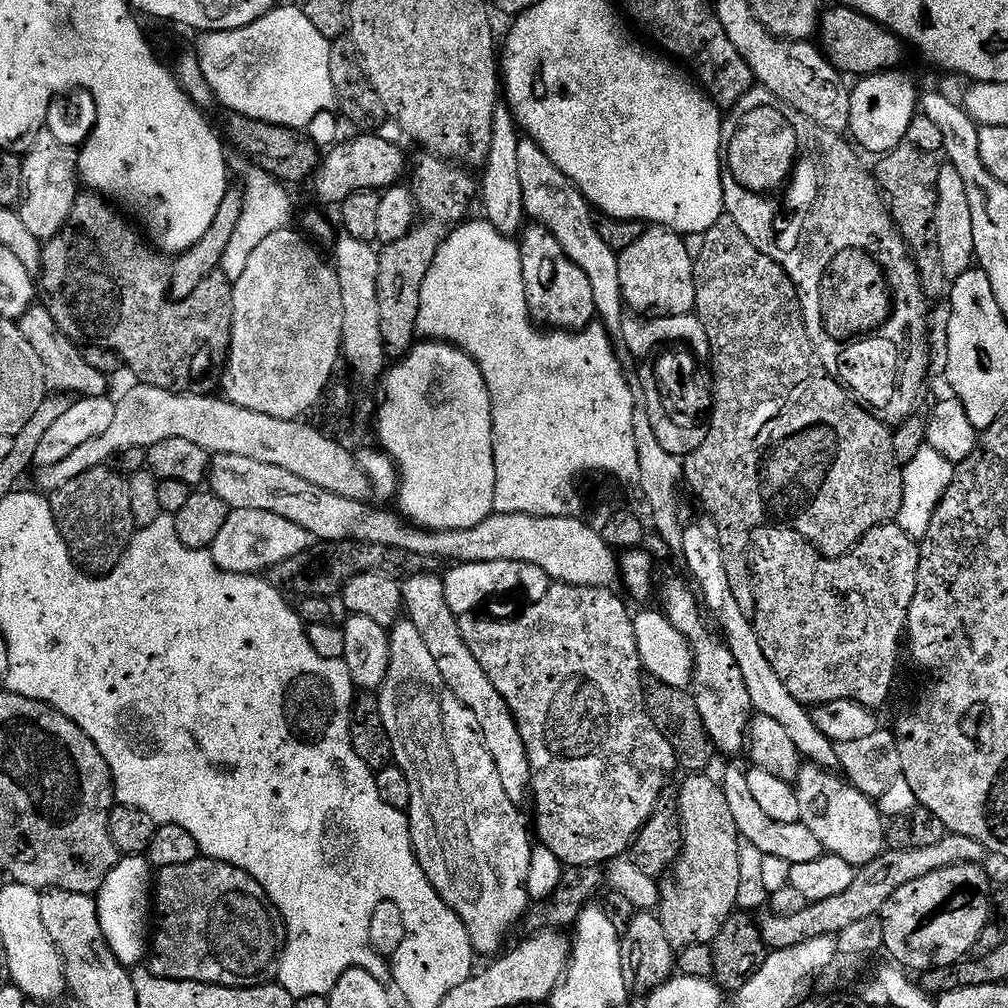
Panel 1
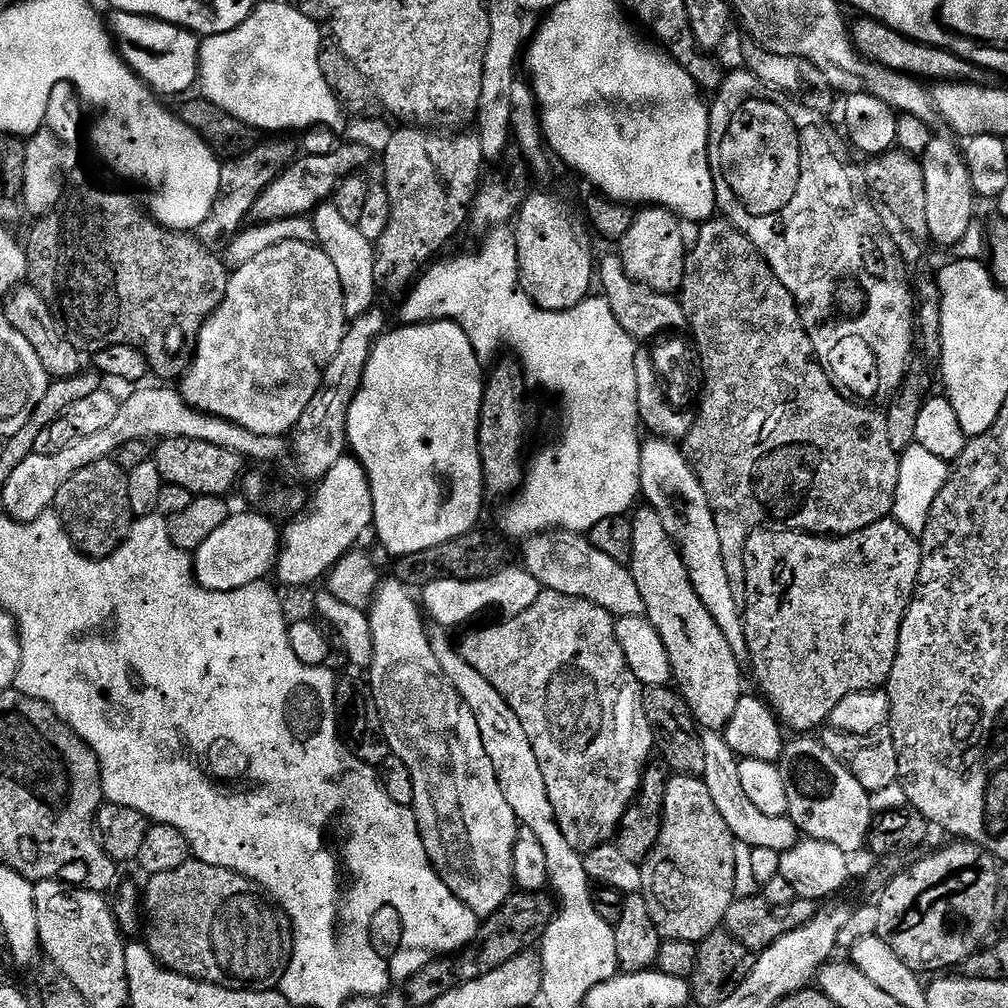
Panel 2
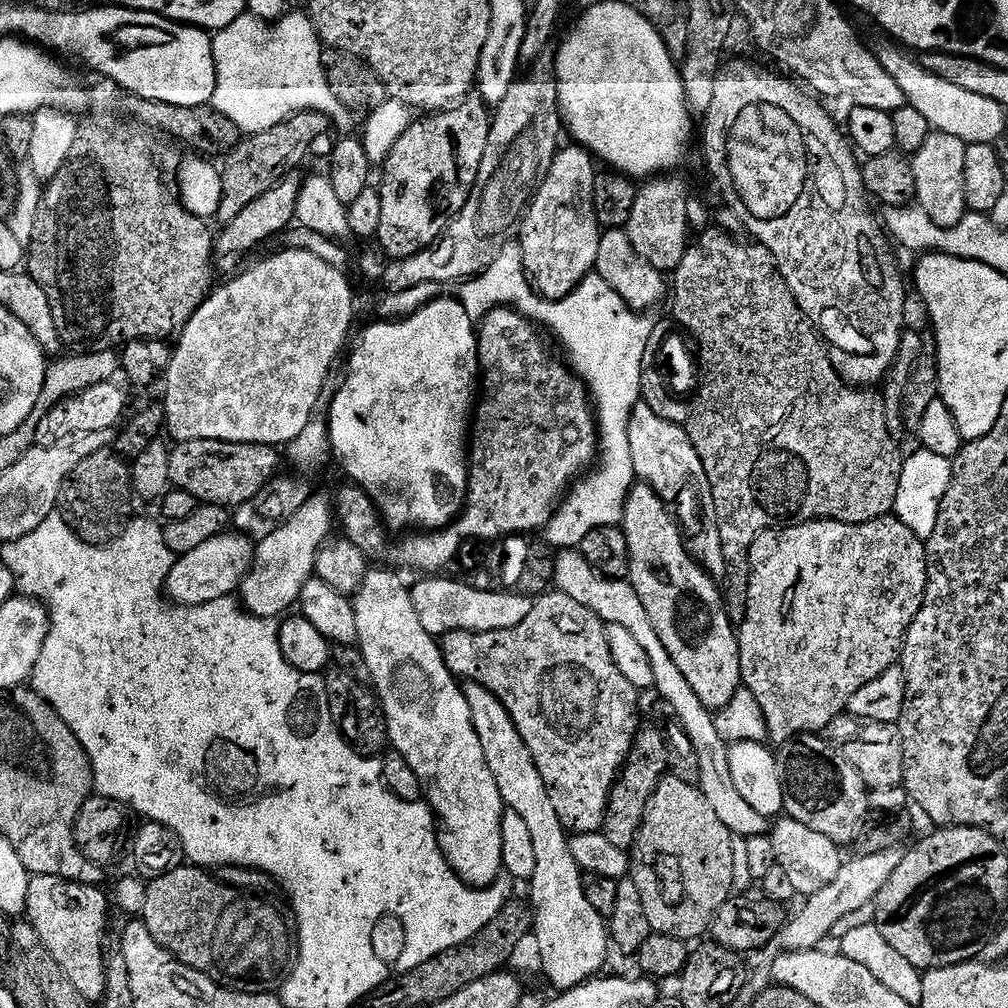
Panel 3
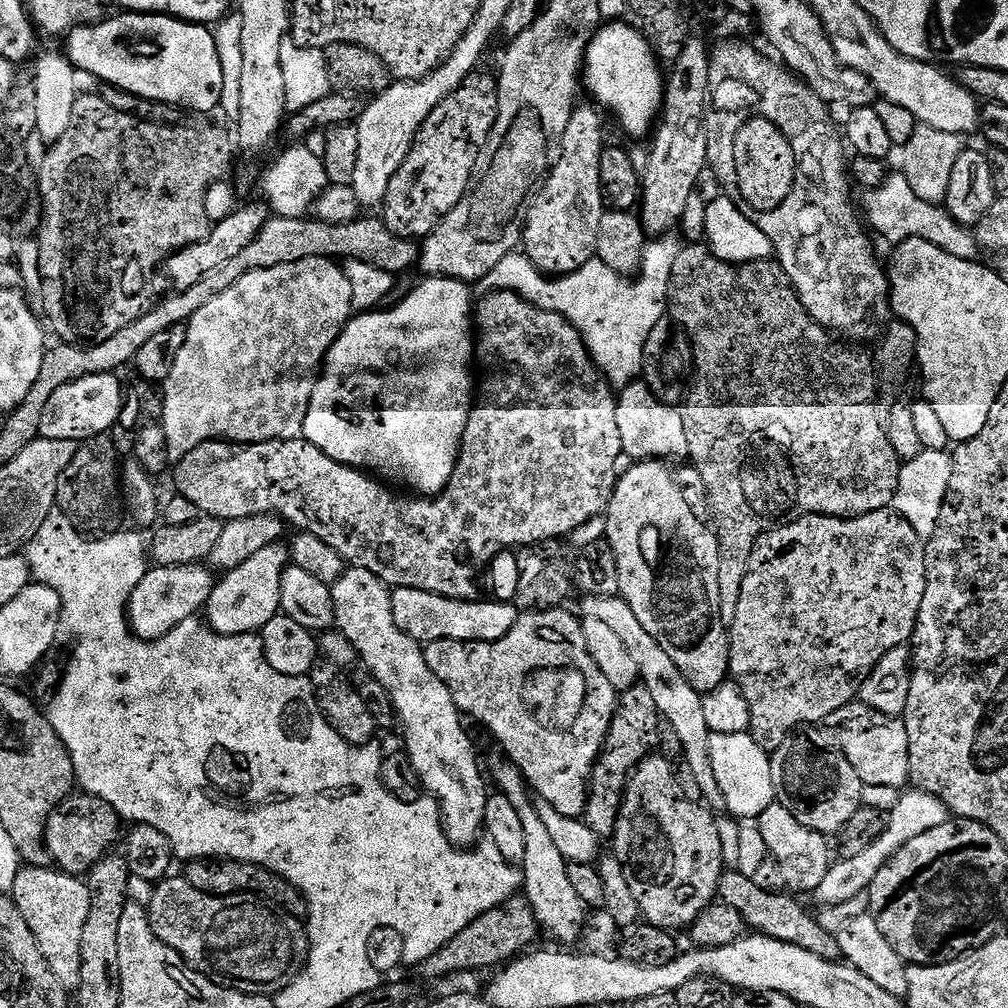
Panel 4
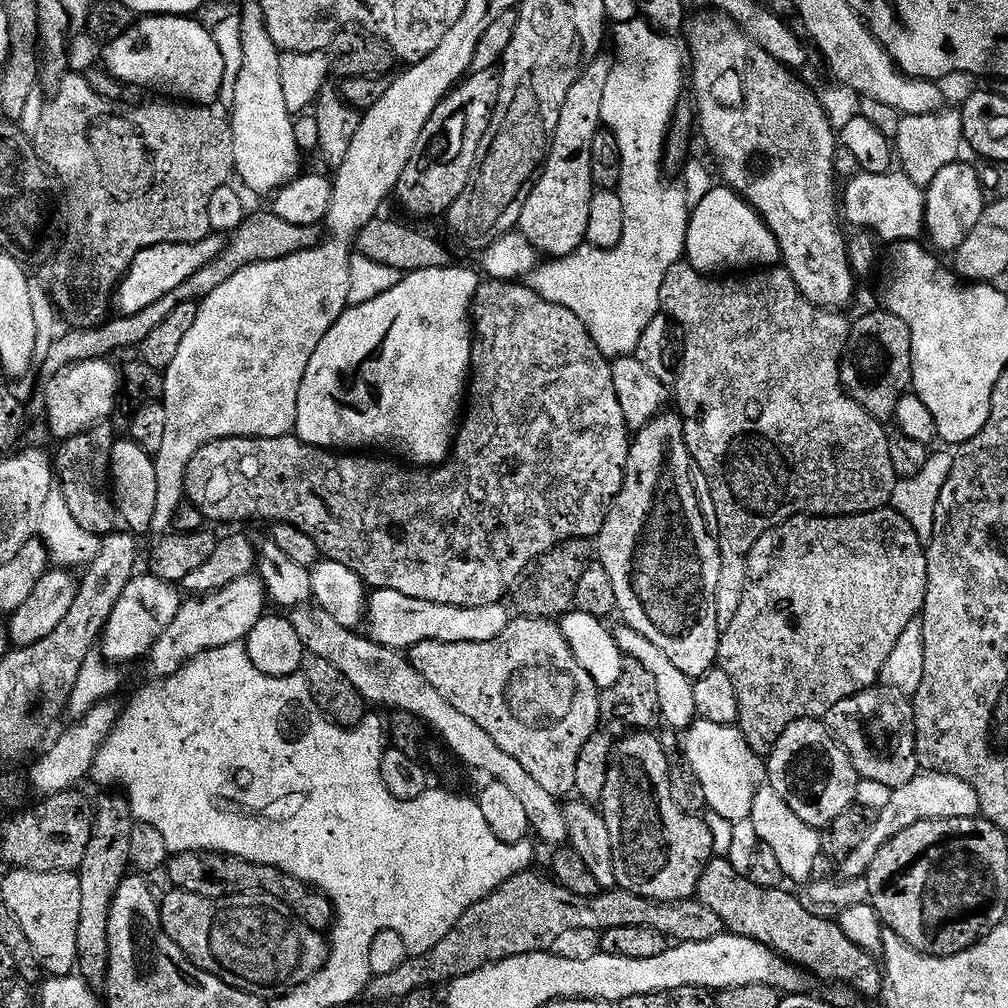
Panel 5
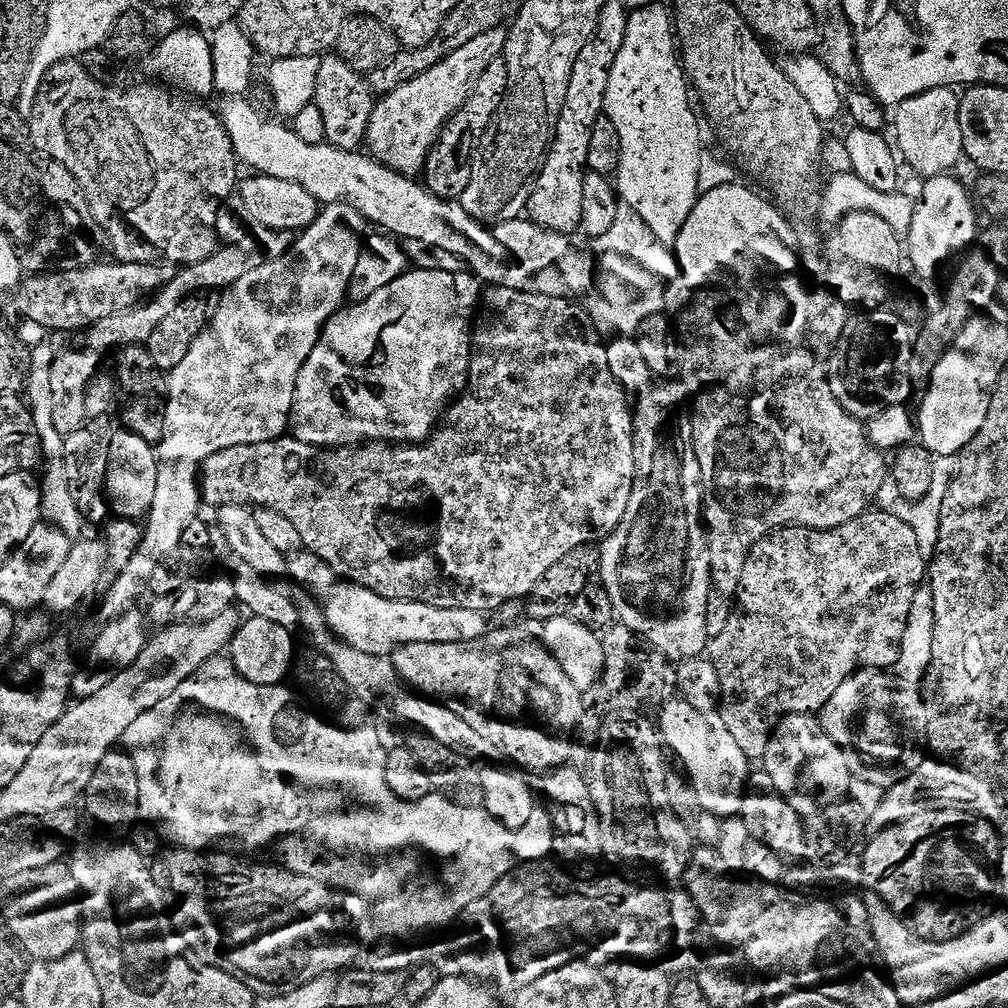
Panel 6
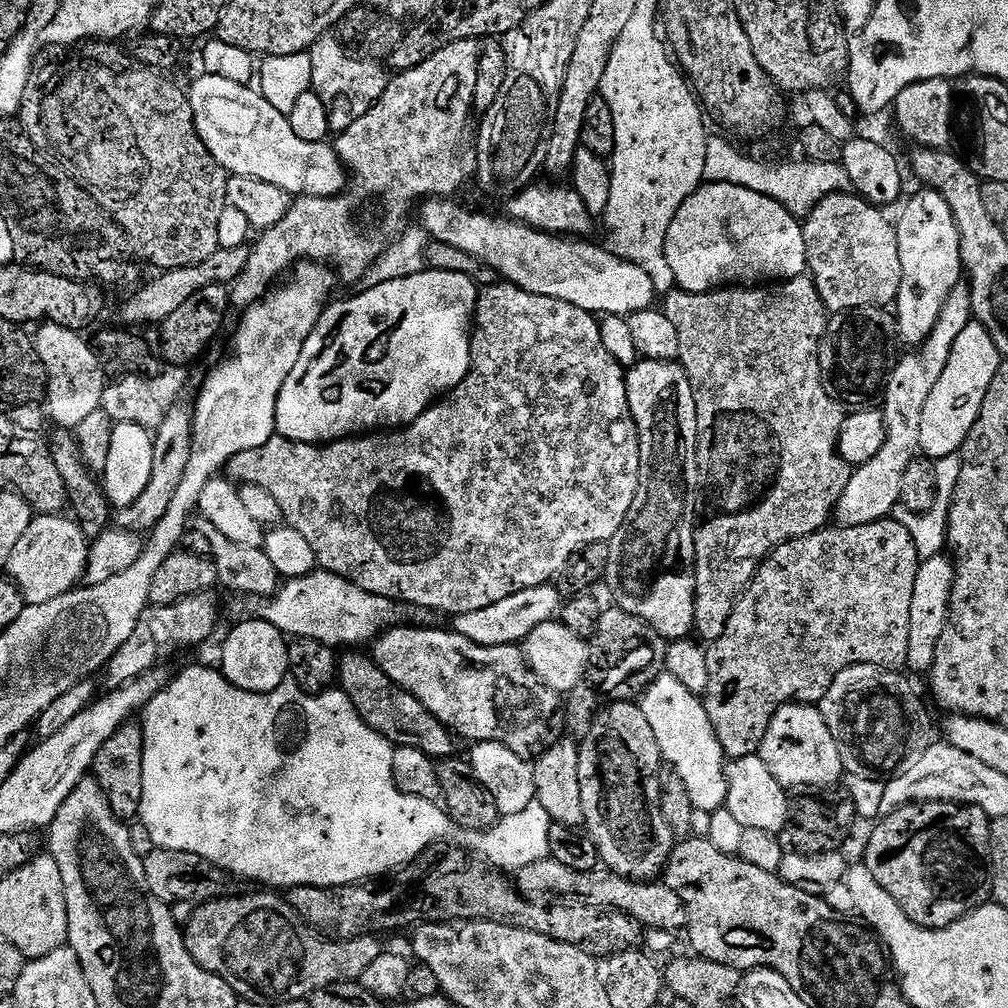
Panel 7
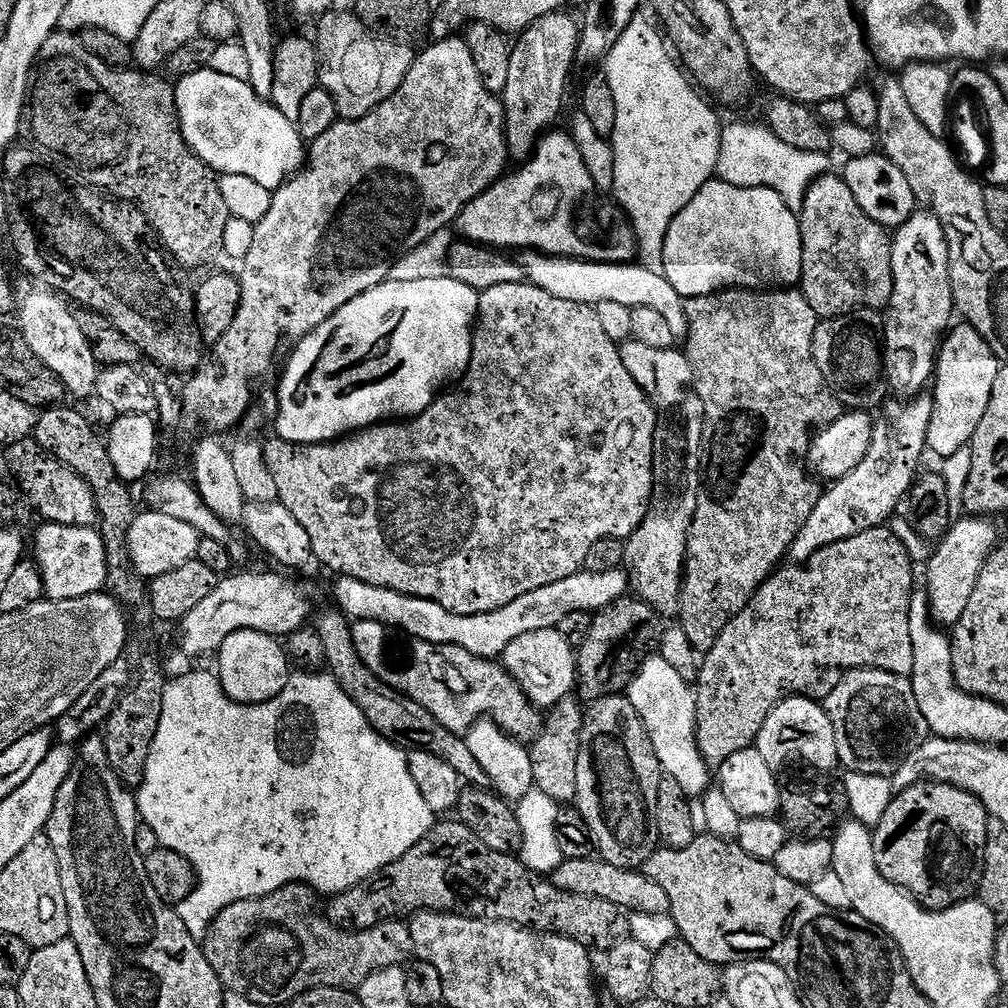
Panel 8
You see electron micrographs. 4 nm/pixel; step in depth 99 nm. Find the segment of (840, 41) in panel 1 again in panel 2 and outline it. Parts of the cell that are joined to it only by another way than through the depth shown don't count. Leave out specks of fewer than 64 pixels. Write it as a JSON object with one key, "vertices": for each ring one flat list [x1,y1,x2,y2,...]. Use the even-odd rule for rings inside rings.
{"vertices":[[860,18,856,25,854,23,851,25,850,31,852,44,856,51,871,64,900,72,903,76,912,76,921,82,933,80,931,83,936,86,967,83,983,85,985,83,985,69,979,68,977,64,971,64,969,60,964,60,958,54,945,48,935,48,929,44,912,40,909,36,904,36,898,30,877,20]]}

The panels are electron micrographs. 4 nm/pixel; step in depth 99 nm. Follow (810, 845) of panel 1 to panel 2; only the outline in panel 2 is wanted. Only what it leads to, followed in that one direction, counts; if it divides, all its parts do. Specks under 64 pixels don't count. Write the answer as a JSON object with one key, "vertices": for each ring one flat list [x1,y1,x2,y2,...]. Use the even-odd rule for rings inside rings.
{"vertices":[[705,731,704,737,698,740,699,747,704,750,704,770,702,779,710,790,710,796,714,798,714,804,718,806,718,812,722,818,726,818,726,826,730,826,732,835,745,849,774,850,781,854,788,852,800,843,802,833,792,821,791,816,771,816,762,814,750,798,746,798,746,790,742,790,742,778,738,778,740,760,730,750,728,743,724,741,720,732]]}

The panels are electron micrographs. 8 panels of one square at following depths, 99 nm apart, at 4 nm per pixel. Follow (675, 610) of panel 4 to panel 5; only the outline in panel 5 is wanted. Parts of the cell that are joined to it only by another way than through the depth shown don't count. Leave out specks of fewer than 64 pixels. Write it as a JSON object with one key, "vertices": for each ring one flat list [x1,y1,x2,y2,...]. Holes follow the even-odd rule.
{"vertices":[[665,410,635,433,628,450,624,485,608,510,600,535,595,537,594,548,598,562,610,574,618,616,624,619,621,621,638,630,642,638,650,638,682,674,695,678,717,667,722,630,716,617,720,546,717,537,708,533,692,472,694,465,684,437,684,419,679,411]]}

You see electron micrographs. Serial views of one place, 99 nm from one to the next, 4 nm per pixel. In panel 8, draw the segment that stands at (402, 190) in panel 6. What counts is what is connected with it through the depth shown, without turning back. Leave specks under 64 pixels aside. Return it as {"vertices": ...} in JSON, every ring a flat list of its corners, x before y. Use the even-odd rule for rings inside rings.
{"vertices":[[209,66,201,72,179,77,174,87,180,132,193,154,206,166,210,166,213,172,220,176,242,174,242,178,254,178,258,186,275,190,305,167,306,142,300,136,293,120,286,118,286,114,282,114,273,103,257,95,247,80,226,78,226,74,218,74],[531,250,523,253,518,263,524,267,527,283,535,288,546,290,554,294,554,298,562,298,566,302,582,302,583,304,598,305,602,302,618,302,627,308,641,308,646,306,657,314,670,326,670,331,678,338,687,337,688,323,684,309,685,297,670,286,663,271,655,272,645,268,639,262,630,264,599,264,589,260,569,260,566,256,546,256,543,252]]}

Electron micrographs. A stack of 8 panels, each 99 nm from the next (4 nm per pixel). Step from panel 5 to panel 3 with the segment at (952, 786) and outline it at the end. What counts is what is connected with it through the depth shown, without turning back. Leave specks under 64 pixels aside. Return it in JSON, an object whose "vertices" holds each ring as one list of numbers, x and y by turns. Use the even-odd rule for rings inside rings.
{"vertices":[[903,847,894,850,882,850,882,854,870,854,869,856,856,856,852,861,841,863,838,870,838,878,830,882,830,886,822,886,812,896,803,901,800,913,796,917,789,919,780,931,778,946,780,952,811,952,819,949,820,944,825,939,831,937,834,925,854,910,859,910,862,906,873,903,876,895,890,882,890,874,898,870,899,864,904,857]]}

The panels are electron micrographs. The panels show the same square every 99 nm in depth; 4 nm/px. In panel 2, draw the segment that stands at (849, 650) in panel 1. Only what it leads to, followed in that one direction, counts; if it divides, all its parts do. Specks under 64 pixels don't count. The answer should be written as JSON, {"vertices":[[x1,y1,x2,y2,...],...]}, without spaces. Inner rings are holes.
{"vertices":[[885,518,858,530,849,536,835,538,811,532,793,532,791,530,757,530,750,534,744,551,744,565,748,575,748,599,743,601,744,633,748,642,750,664,756,667,756,676,764,687,763,695,770,701,780,717,781,725,796,734,812,734,816,727,827,721,829,714,846,698,855,692,880,690,887,685,888,675,894,666,894,658,898,654,898,638,900,627,912,598,916,594,916,585,920,583,920,540,910,530,906,530,895,518]]}

